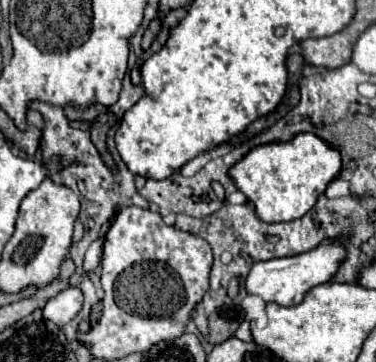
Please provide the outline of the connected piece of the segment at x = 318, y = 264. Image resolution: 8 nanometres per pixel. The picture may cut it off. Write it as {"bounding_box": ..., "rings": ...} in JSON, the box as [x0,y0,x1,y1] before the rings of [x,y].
{"bounding_box":[246,241,344,307],"rings":[[[324,241],[320,247],[300,253],[294,257],[282,257],[282,259],[270,259],[270,261],[258,261],[252,265],[250,273],[246,275],[246,293],[258,295],[264,301],[278,303],[282,307],[292,307],[302,301],[304,293],[320,283],[326,283],[336,273],[340,261],[344,259],[344,243],[342,241]]]}

